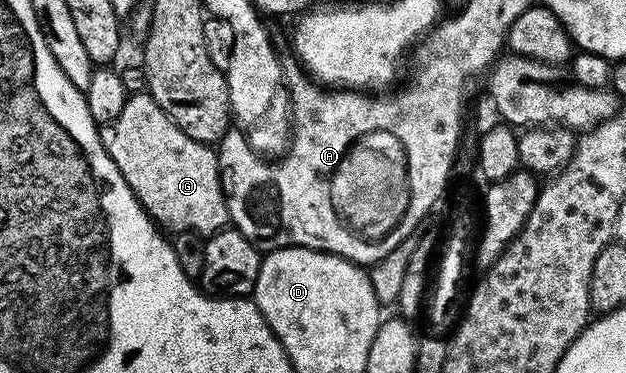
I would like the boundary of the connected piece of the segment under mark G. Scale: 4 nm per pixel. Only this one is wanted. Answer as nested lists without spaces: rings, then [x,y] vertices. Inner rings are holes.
[[[149,92],[127,95],[124,110],[120,110],[120,118],[116,118],[111,124],[101,125],[100,131],[108,158],[116,162],[116,170],[124,174],[124,182],[128,182],[132,194],[141,202],[142,209],[155,225],[163,229],[171,228],[171,233],[174,234],[196,232],[203,238],[227,227],[226,195],[222,193],[217,151],[211,145],[197,144],[192,138],[188,138],[188,134],[184,134],[184,130],[180,130],[180,126],[176,126],[176,122],[172,122],[172,118],[168,118],[164,110],[160,110]]]

